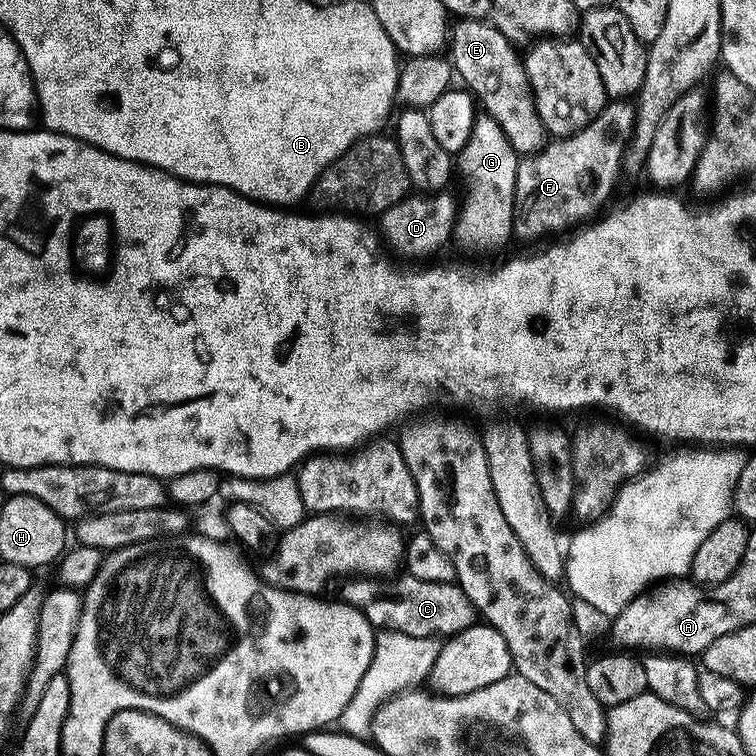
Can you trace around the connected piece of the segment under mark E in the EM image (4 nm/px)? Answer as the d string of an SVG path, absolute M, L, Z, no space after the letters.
M457 19L451 25L446 41L446 52L459 83L472 93L479 107L480 104L484 107L481 108L483 115L494 118L494 122L502 126L506 142L514 146L516 153L528 156L544 147L546 133L534 106L532 87L524 73L521 53L516 53L516 48L517 45L507 40L488 20Z

